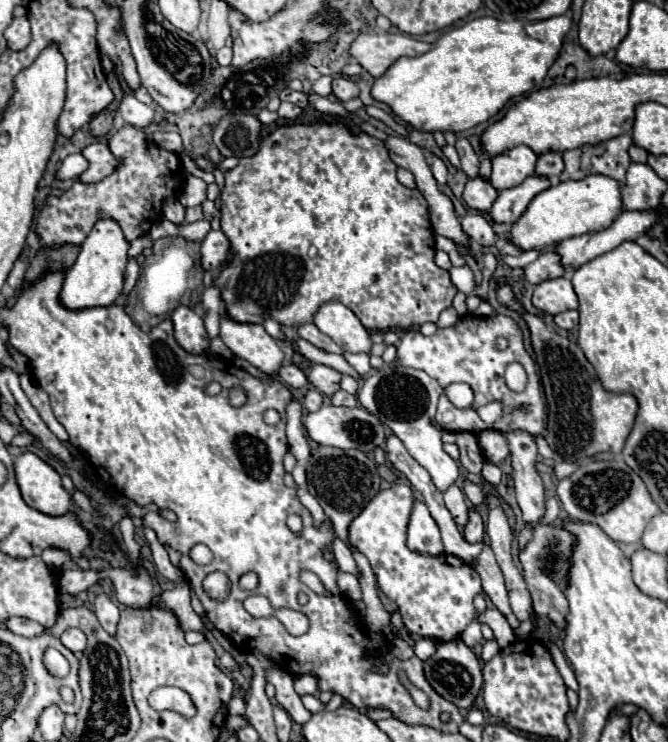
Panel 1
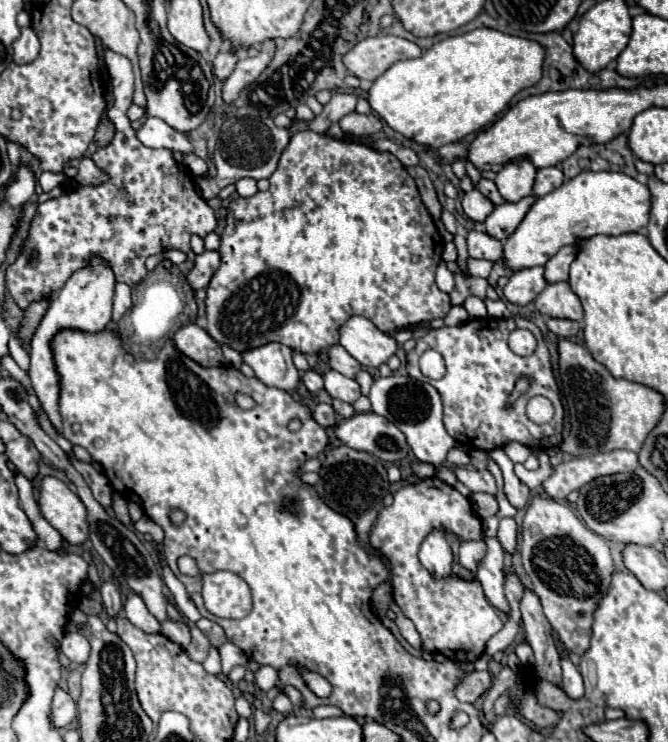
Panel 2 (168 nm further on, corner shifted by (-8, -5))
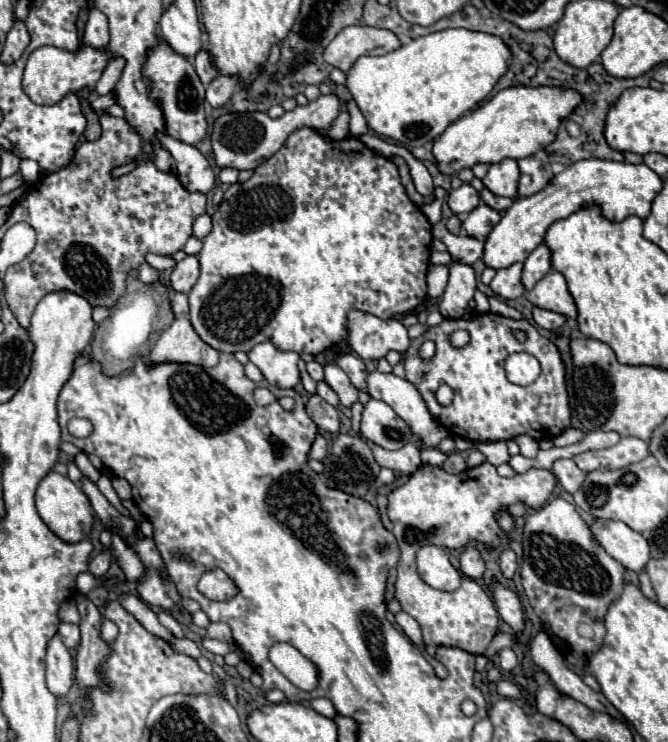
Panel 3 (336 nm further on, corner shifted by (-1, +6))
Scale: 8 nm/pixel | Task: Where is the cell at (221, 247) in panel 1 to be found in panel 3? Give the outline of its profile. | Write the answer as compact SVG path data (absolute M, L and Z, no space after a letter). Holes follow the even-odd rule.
M187 255L171 271L171 287L179 293L189 293L197 277L199 277L199 259L195 255Z

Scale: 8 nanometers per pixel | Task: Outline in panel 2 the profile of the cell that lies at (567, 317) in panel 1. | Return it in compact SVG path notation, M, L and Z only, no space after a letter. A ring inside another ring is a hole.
M548 318L546 324L548 324L548 330L552 330L556 336L562 336L562 338L572 338L580 330L578 322L564 320L564 318Z

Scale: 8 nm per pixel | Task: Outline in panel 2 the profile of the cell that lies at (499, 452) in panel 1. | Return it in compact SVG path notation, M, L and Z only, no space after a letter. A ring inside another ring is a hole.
M510 442L506 446L502 446L502 450L506 452L506 456L512 460L512 462L524 462L528 456L530 456L530 448L520 444L520 442Z

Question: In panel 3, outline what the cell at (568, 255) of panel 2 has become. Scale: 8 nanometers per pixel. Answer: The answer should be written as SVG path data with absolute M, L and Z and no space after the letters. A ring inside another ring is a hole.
M539 245L525 261L523 261L523 275L521 275L521 281L523 281L523 287L529 291L533 289L533 285L547 275L547 271L551 269L551 253L547 249L547 245Z

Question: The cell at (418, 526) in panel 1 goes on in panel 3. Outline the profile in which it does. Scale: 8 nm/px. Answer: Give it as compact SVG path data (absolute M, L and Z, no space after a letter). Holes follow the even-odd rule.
M421 547L417 551L417 569L421 579L439 591L455 591L461 585L461 573L449 563L441 547Z

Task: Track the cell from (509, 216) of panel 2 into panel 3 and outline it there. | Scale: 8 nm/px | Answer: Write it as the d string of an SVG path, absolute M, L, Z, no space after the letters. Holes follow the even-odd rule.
M485 203L477 205L465 219L463 219L463 229L469 237L475 239L485 239L487 233L491 233L493 225L499 221L499 213L491 207L487 207Z

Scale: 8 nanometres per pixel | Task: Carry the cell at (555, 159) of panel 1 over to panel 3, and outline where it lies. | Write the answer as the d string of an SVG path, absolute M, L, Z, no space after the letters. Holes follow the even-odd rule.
M531 155L531 157L519 159L517 165L519 165L519 173L521 173L519 187L517 187L517 197L535 195L553 177L551 163L545 155Z

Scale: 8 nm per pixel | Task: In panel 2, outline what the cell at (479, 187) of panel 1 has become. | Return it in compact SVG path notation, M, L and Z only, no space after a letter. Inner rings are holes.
M472 190L468 194L464 194L464 200L462 200L462 208L464 208L464 214L474 220L474 222L484 222L486 216L490 216L490 212L494 210L494 204L490 204L490 200L486 200L486 196L482 196L480 190Z

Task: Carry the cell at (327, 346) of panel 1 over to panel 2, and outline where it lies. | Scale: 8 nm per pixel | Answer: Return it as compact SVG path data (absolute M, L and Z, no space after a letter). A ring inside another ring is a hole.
M332 344L326 352L328 352L328 358L330 358L330 368L348 376L348 378L354 378L356 372L362 368L358 364L358 360L354 360L340 344Z

